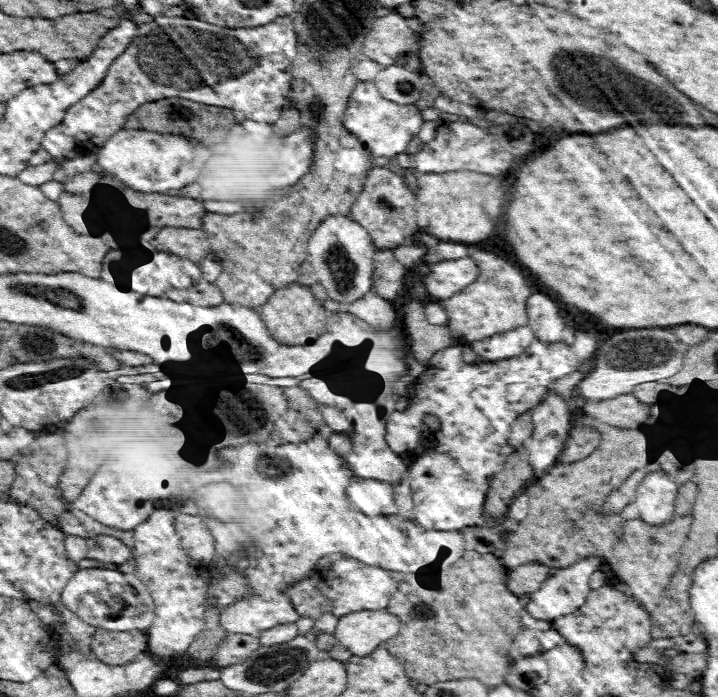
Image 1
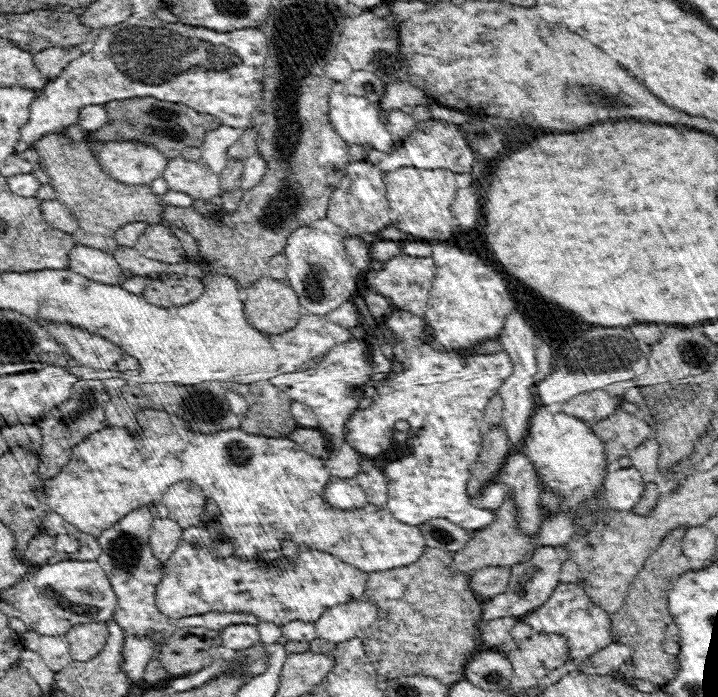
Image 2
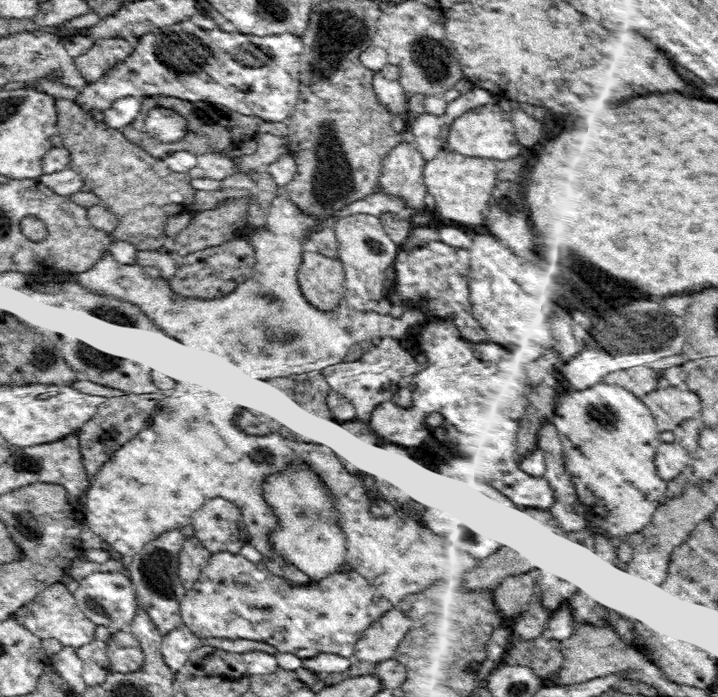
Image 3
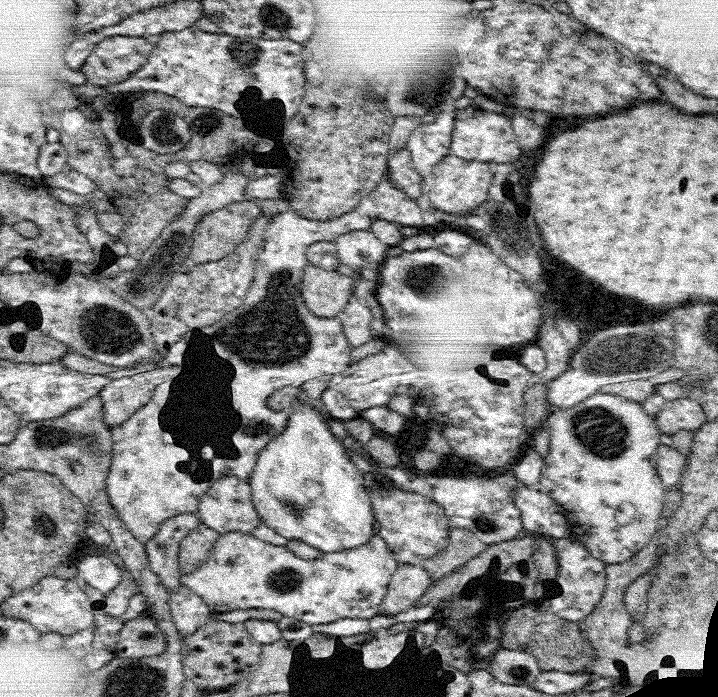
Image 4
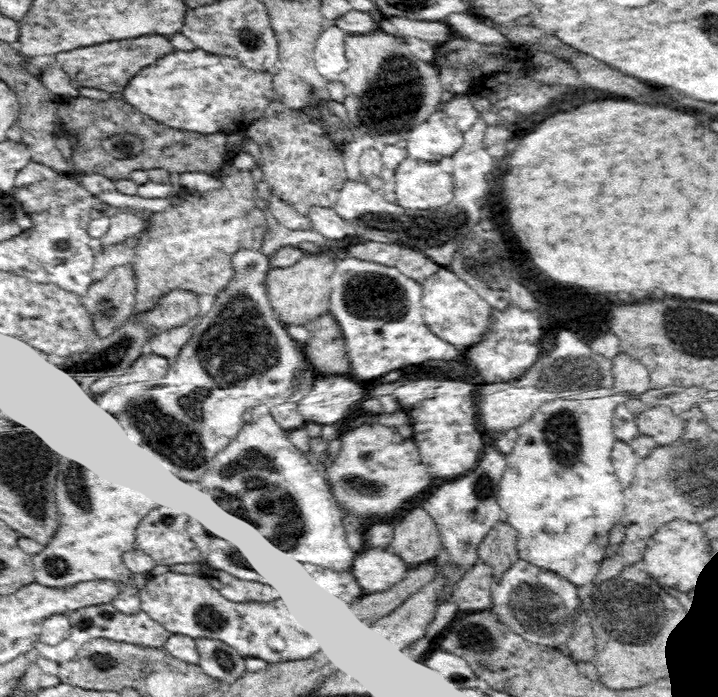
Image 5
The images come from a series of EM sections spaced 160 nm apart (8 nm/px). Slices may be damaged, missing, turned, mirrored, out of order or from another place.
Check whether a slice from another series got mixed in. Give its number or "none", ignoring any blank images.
none

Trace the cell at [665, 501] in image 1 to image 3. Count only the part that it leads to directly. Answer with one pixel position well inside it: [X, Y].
[672, 458]

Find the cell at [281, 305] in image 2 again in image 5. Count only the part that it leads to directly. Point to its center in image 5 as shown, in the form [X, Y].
[301, 293]

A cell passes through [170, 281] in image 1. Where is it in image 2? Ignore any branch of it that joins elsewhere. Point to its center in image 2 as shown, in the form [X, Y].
[98, 265]

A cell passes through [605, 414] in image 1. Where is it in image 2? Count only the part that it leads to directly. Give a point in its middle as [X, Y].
[591, 406]

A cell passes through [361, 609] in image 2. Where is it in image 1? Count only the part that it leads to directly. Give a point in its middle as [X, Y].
[363, 633]

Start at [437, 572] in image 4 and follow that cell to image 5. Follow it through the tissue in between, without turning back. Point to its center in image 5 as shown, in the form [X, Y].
[417, 540]

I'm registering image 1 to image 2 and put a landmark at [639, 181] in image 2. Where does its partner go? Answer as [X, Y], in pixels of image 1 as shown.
[670, 178]

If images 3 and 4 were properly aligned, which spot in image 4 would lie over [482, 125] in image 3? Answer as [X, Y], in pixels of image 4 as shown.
[476, 135]

